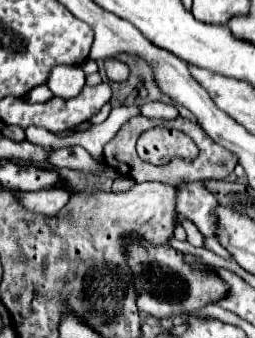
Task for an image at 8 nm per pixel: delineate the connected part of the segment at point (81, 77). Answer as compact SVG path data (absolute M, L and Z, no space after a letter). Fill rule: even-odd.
M53 66L47 86L55 96L71 98L85 86L85 74L79 66Z

